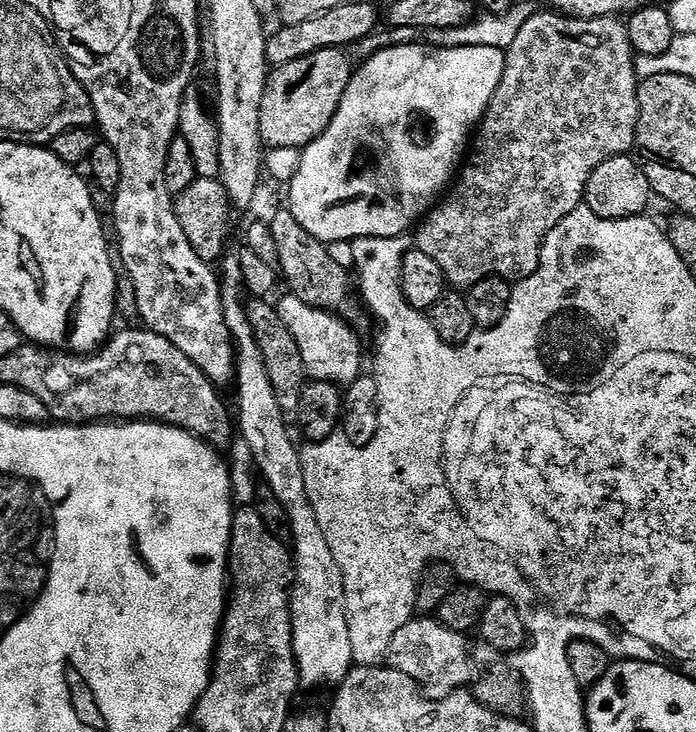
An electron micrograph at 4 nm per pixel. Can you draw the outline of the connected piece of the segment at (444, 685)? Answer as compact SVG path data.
M413 618L408 621L390 642L387 663L391 667L402 670L408 680L416 683L417 689L423 692L429 700L441 700L450 694L467 689L474 680L474 665L472 662L472 648L468 644L469 637L462 632L455 632L442 626L435 618Z

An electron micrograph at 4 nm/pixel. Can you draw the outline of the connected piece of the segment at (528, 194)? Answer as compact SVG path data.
M540 10L530 18L530 22L526 22L526 26L522 26L522 30L518 30L518 38L514 38L514 46L506 50L504 58L506 70L502 74L502 82L490 102L487 114L478 125L478 135L471 149L472 161L468 165L467 163L463 165L464 177L461 178L460 185L458 185L458 180L455 187L429 211L414 232L415 247L422 254L430 254L430 258L434 258L438 266L442 266L445 281L453 289L467 290L478 282L482 282L482 278L491 276L500 276L509 282L519 282L530 278L540 265L540 249L544 247L544 239L554 230L554 226L561 224L575 208L584 204L584 191L590 174L594 174L594 170L602 166L602 162L606 162L610 157L623 156L636 148L636 131L640 117L640 103L638 102L640 80L636 74L636 57L637 54L630 42L627 23L615 16L599 16L593 20L574 20L571 16L565 16L555 10Z

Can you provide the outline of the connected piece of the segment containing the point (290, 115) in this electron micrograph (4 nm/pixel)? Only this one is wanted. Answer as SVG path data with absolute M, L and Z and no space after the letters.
M327 48L271 69L266 94L262 98L262 122L260 123L262 138L269 149L297 148L303 150L328 129L352 81L354 63L352 64L348 54L343 48Z

